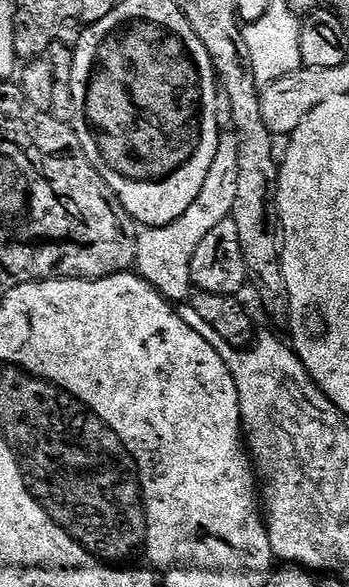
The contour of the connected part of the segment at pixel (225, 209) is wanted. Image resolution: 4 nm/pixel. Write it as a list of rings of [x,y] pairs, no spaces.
[[[217,166],[214,177],[210,177],[204,182],[202,193],[192,202],[190,209],[186,209],[186,213],[182,213],[182,217],[178,217],[180,223],[174,221],[176,227],[172,227],[169,223],[152,225],[147,228],[152,235],[145,230],[139,236],[135,266],[138,268],[139,274],[143,275],[165,299],[172,301],[175,295],[182,295],[188,299],[193,294],[192,262],[194,253],[198,249],[198,245],[202,245],[206,233],[210,233],[210,229],[214,229],[214,225],[218,225],[223,219],[227,219],[233,214],[237,201],[237,176],[238,171],[235,166]]]

